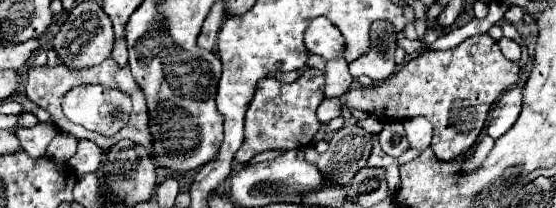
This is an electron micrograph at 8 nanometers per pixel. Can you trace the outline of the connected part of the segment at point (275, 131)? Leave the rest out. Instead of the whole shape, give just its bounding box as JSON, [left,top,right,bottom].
[235,69,325,163]

